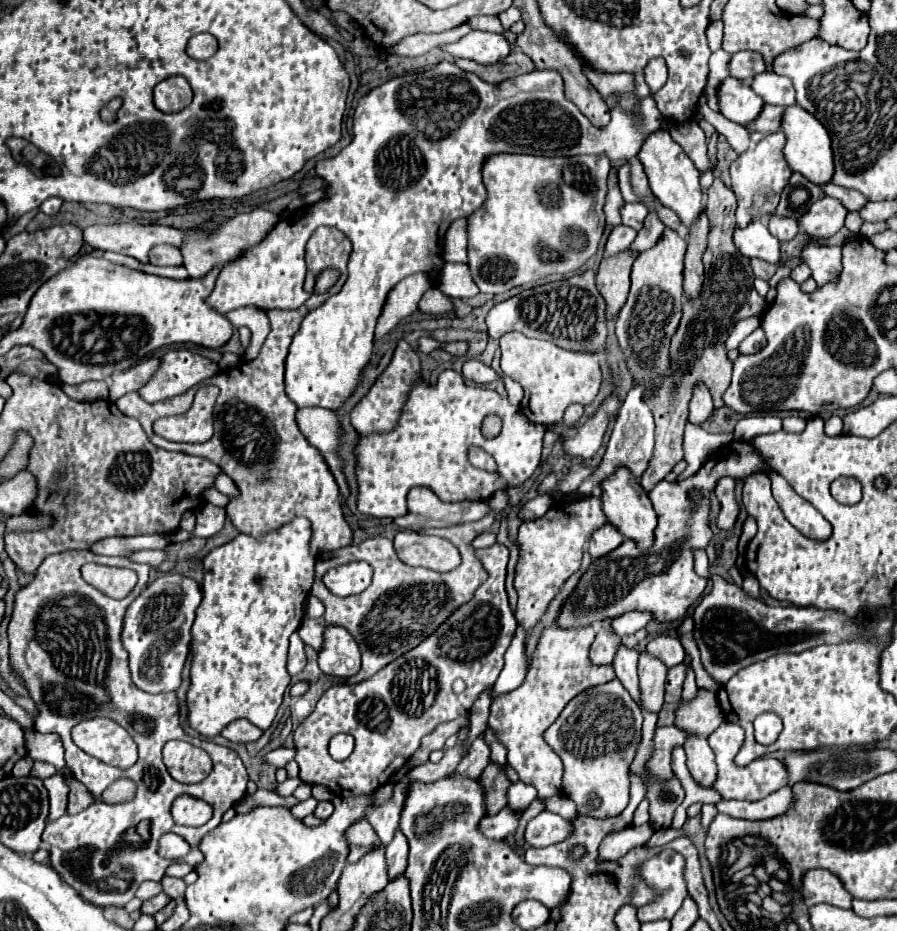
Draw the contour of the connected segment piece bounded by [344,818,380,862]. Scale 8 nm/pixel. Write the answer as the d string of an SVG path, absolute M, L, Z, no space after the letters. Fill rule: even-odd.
M362 818L360 822L354 822L346 832L344 838L348 842L348 862L356 862L358 858L362 858L372 846L376 846L378 836L376 832L370 828L368 820Z

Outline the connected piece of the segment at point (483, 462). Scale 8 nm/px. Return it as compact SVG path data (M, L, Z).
M472 446L472 450L468 450L468 460L472 462L472 466L484 468L484 470L492 470L496 474L496 462L494 462L494 458L488 452L480 450L478 446Z

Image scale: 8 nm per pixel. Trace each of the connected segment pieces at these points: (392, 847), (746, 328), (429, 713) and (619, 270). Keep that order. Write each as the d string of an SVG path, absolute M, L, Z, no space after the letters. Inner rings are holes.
M402 830L396 832L396 838L386 846L386 862L388 862L388 876L396 878L406 870L408 860L408 840Z
M749 317L734 324L725 342L726 350L738 348L740 342L760 326L759 321L758 317Z
M498 542L490 548L476 550L476 558L486 568L488 580L476 590L470 602L452 612L420 646L408 650L408 654L402 654L372 678L352 686L336 684L322 694L314 712L304 718L294 732L294 760L306 784L322 784L340 798L372 794L406 764L424 734L442 722L470 712L478 694L496 682L504 666L504 652L516 630L516 618L504 590L508 556L508 548ZM456 678L462 678L468 686L462 694L452 692ZM340 732L352 734L356 740L354 752L344 762L336 762L328 756L328 742Z
M624 250L612 258L602 260L598 274L596 274L596 288L606 302L606 318L614 320L616 314L622 310L628 290L630 290L630 268L636 254Z

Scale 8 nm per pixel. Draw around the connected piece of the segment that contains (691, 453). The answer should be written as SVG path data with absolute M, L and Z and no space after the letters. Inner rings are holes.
M688 422L684 430L684 460L688 462L688 466L676 478L676 482L682 482L688 476L692 476L708 460L708 454L716 452L716 448L720 446L726 446L730 440L732 434L710 434L704 432L700 426L692 426Z

